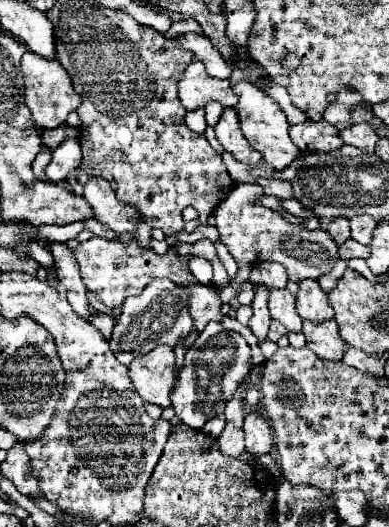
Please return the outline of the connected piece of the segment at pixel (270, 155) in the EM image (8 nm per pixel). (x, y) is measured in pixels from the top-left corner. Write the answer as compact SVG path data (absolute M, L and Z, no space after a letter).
M241 81L241 83L233 85L233 91L239 97L239 103L235 105L235 109L239 113L239 121L241 121L241 129L243 129L245 139L249 141L249 145L255 151L259 151L263 155L263 159L273 169L285 169L299 155L299 149L289 139L289 123L285 119L285 113L269 95L265 95L251 81Z

